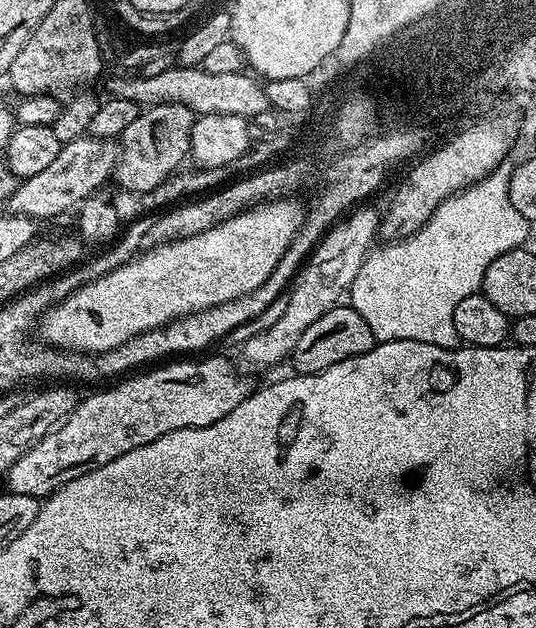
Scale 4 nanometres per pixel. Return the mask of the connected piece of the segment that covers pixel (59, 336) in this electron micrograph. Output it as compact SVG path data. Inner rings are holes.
M274 197L263 203L254 203L252 207L246 207L238 215L232 215L230 219L217 223L203 233L195 233L191 237L153 247L150 251L142 251L136 257L122 262L111 273L90 283L82 283L78 291L73 291L40 316L39 331L41 327L41 335L45 338L42 340L50 347L92 357L115 349L145 331L156 331L166 323L194 315L203 309L211 309L215 305L223 305L227 301L235 301L259 289L259 285L263 285L267 277L271 277L271 273L287 253L305 219L303 207L289 198Z

